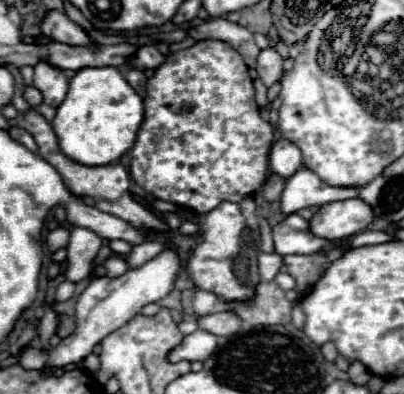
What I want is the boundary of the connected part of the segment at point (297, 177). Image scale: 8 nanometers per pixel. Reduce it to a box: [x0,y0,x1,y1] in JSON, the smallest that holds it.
[280,167,358,215]

